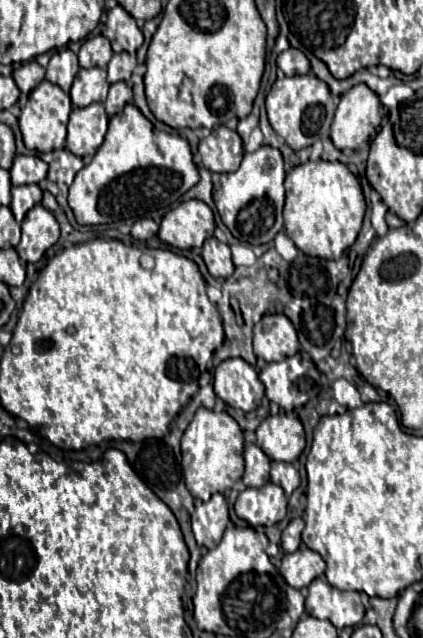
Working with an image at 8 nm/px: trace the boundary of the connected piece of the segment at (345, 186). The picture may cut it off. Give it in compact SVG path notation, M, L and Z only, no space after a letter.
M306 162L286 174L284 232L308 256L336 260L350 248L360 232L366 202L358 178L342 162Z

